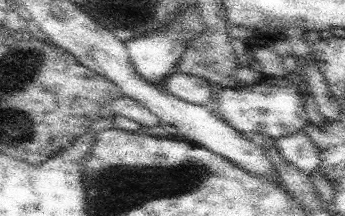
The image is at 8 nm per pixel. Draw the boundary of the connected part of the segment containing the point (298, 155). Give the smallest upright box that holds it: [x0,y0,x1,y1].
[275,130,322,174]

